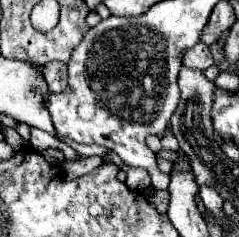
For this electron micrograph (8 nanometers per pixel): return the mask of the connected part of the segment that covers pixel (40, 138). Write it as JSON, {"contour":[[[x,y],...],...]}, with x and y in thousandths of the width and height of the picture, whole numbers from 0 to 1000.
{"contour":[[[126,536],[121,599],[134,608],[134,624],[167,641],[197,624],[247,629],[264,641],[276,675],[314,675],[331,662],[331,650],[289,612],[159,540]]]}

